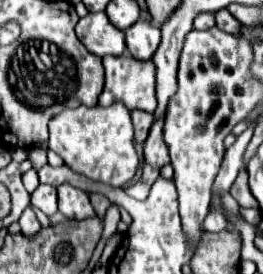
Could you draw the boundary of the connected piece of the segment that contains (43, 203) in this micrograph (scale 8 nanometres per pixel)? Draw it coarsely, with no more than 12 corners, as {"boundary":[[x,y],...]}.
{"boundary":[[38,185],[32,205],[48,217],[58,211],[56,187]]}

